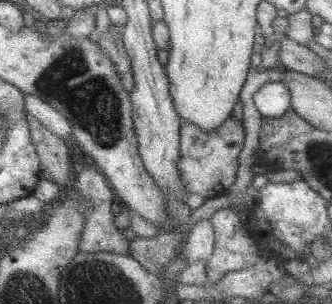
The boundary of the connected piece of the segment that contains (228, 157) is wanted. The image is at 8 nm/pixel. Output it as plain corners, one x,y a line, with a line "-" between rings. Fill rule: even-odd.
229,116
218,128
215,128
214,130
207,130
204,132
203,130
200,130
198,127
191,124
191,122
188,122
187,120
181,121
181,127
179,130
179,160
178,160
178,174
180,175
180,180
183,184
183,189
186,193
192,193
192,194
199,194
202,196
202,198
208,199
208,198
214,198
221,195
226,194
227,188
234,182
236,170
238,167
238,158
239,158
239,152
243,145
243,138
244,138
244,131
243,131
243,125
240,120
235,120
233,116

